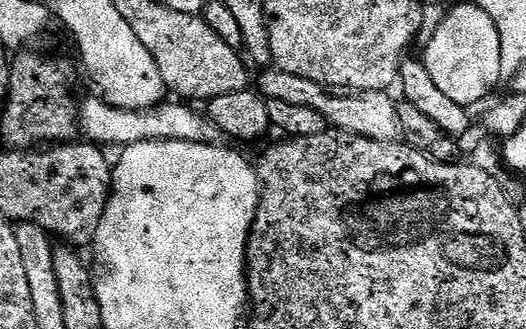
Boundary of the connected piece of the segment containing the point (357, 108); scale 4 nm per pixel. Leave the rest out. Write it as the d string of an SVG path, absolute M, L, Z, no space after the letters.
M265 68L260 71L261 75L256 75L255 78L255 90L256 93L260 94L262 98L266 100L283 100L286 104L295 104L298 108L311 108L318 114L319 116L323 116L326 120L326 123L332 129L342 130L343 132L347 132L348 134L354 134L355 136L363 136L367 140L377 140L379 142L392 142L394 139L398 137L399 134L399 120L397 119L397 102L394 99L389 99L390 96L386 91L383 90L358 90L356 92L338 92L327 86L320 86L319 84L315 84L315 80L303 80L303 76L291 76L291 72L283 72L282 70L276 68Z

